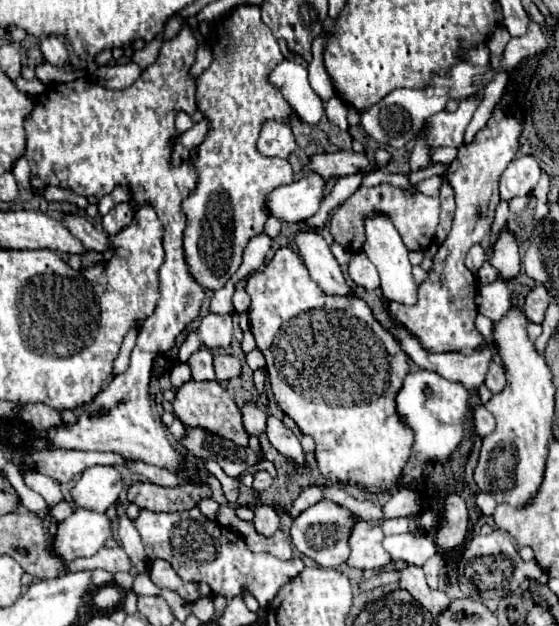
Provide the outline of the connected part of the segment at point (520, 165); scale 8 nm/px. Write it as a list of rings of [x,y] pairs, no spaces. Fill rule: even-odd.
[[[532,156],[514,158],[500,176],[500,200],[526,196],[538,184],[538,162]]]

